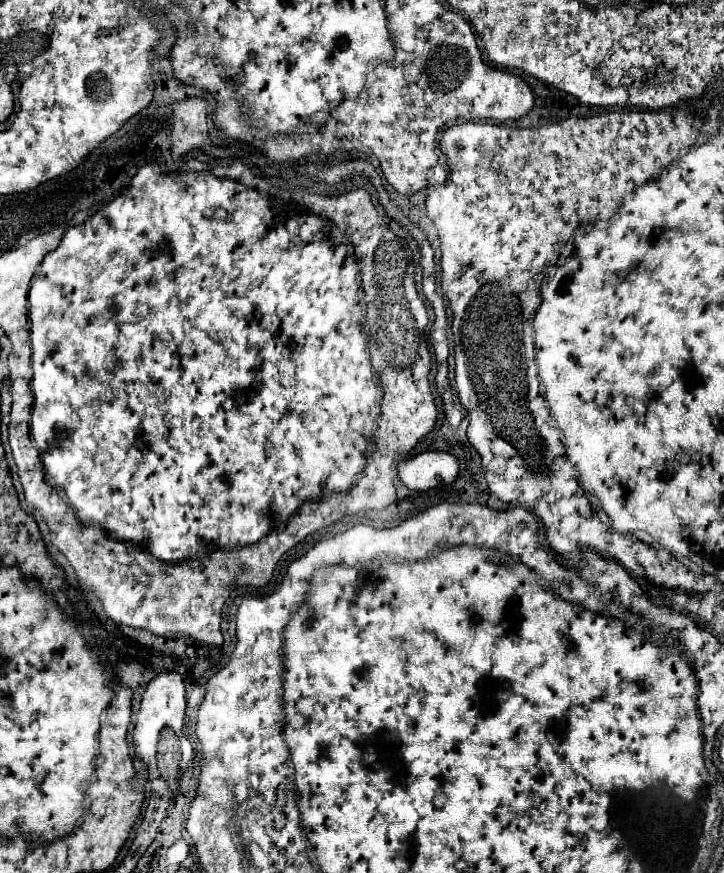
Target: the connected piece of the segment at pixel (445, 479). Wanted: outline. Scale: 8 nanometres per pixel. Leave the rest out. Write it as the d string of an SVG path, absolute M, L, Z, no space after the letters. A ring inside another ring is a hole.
M427 450L399 462L397 474L409 490L431 490L455 482L457 458L449 452Z

